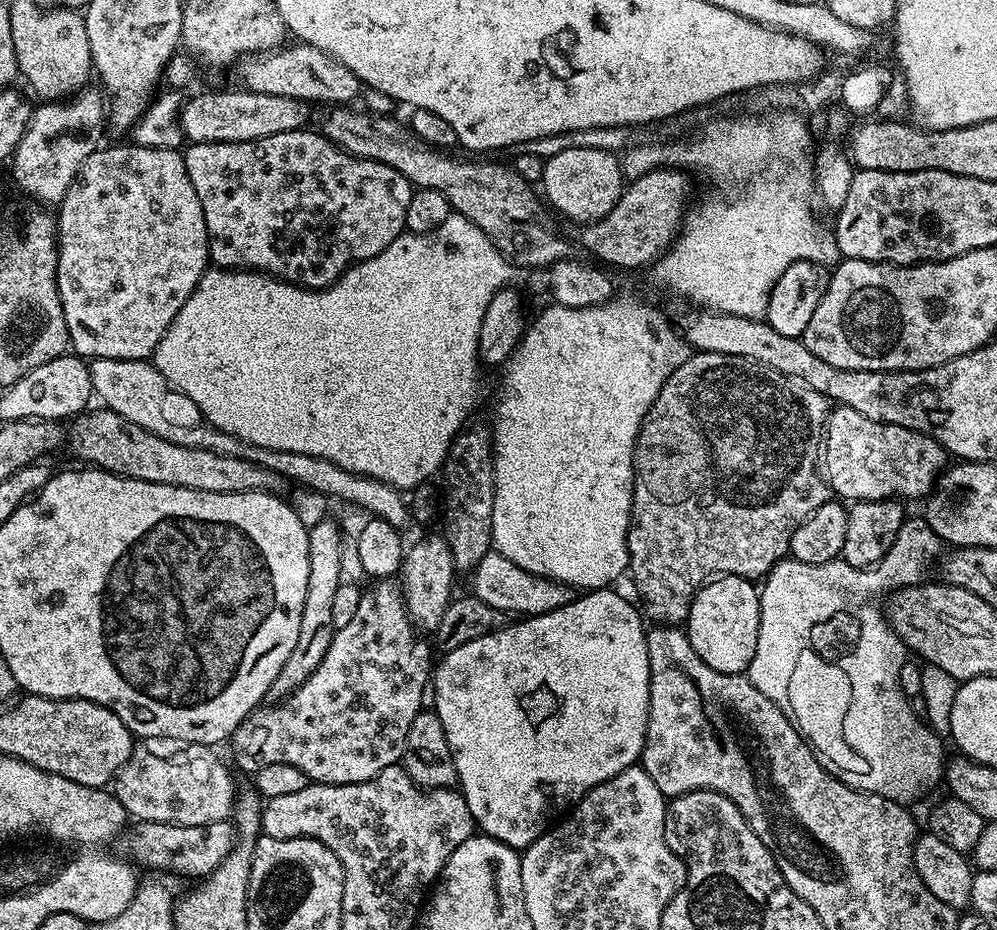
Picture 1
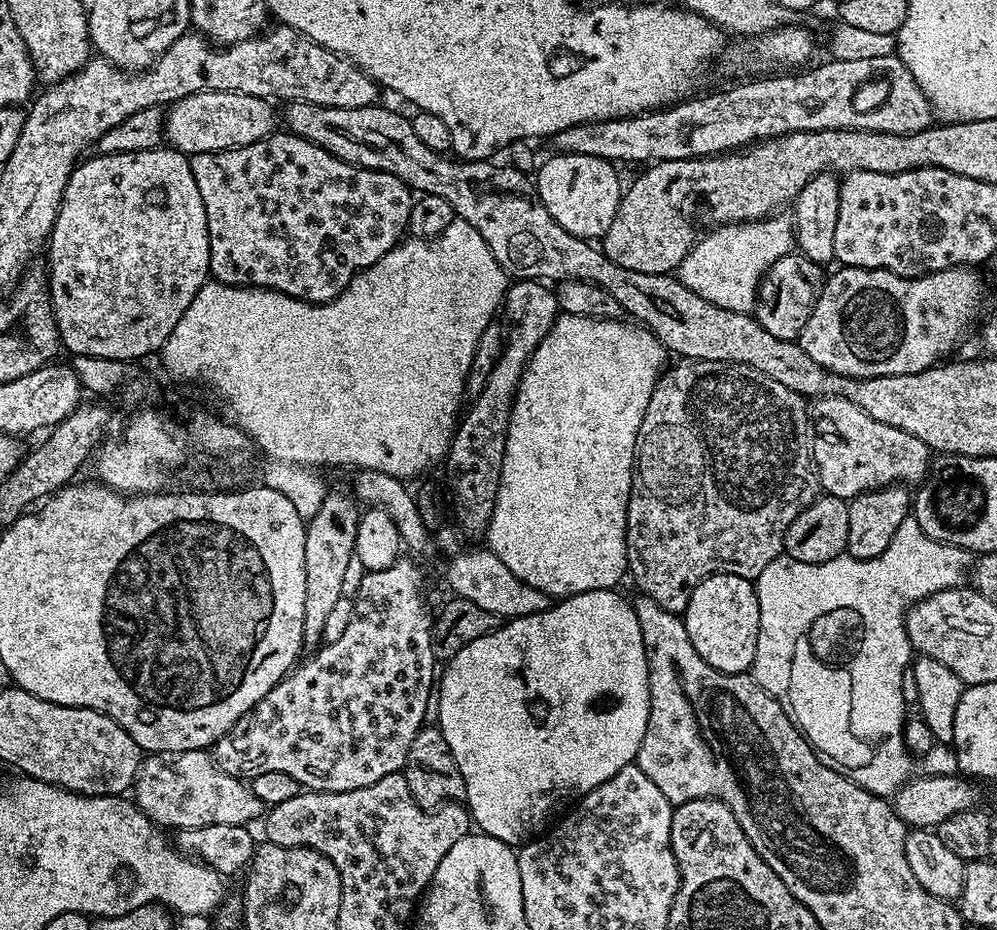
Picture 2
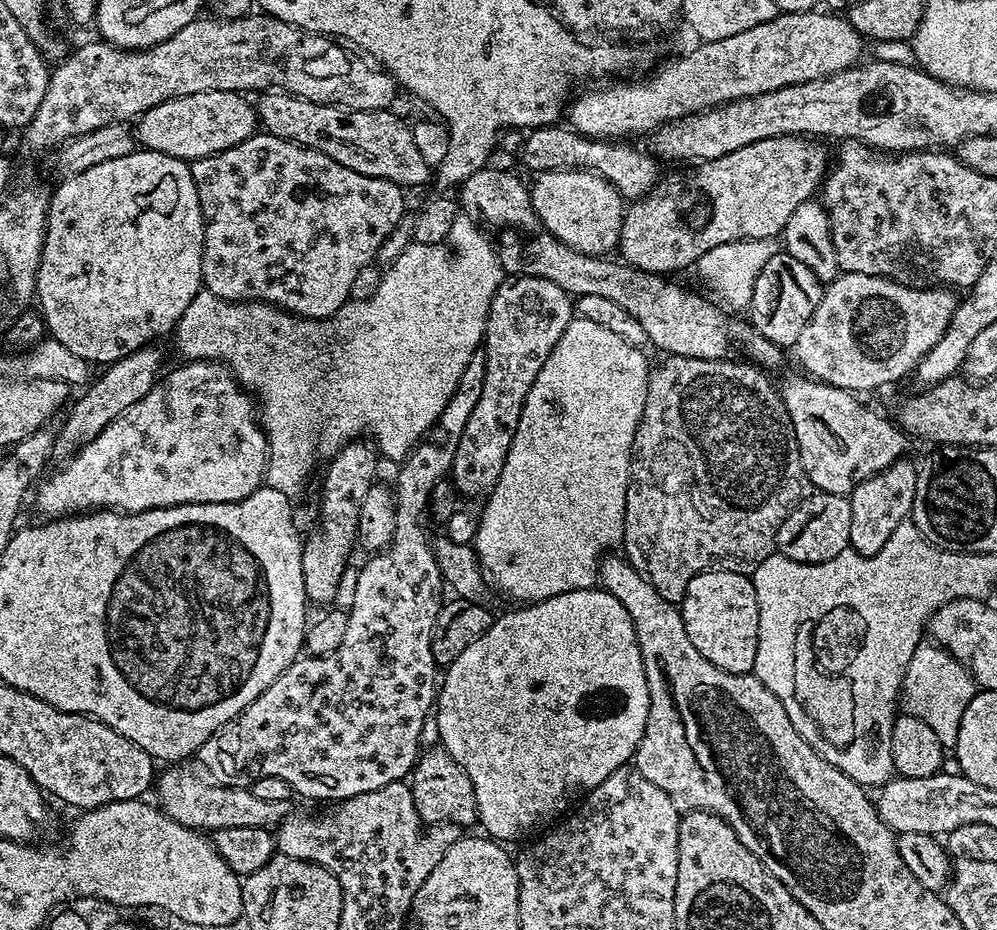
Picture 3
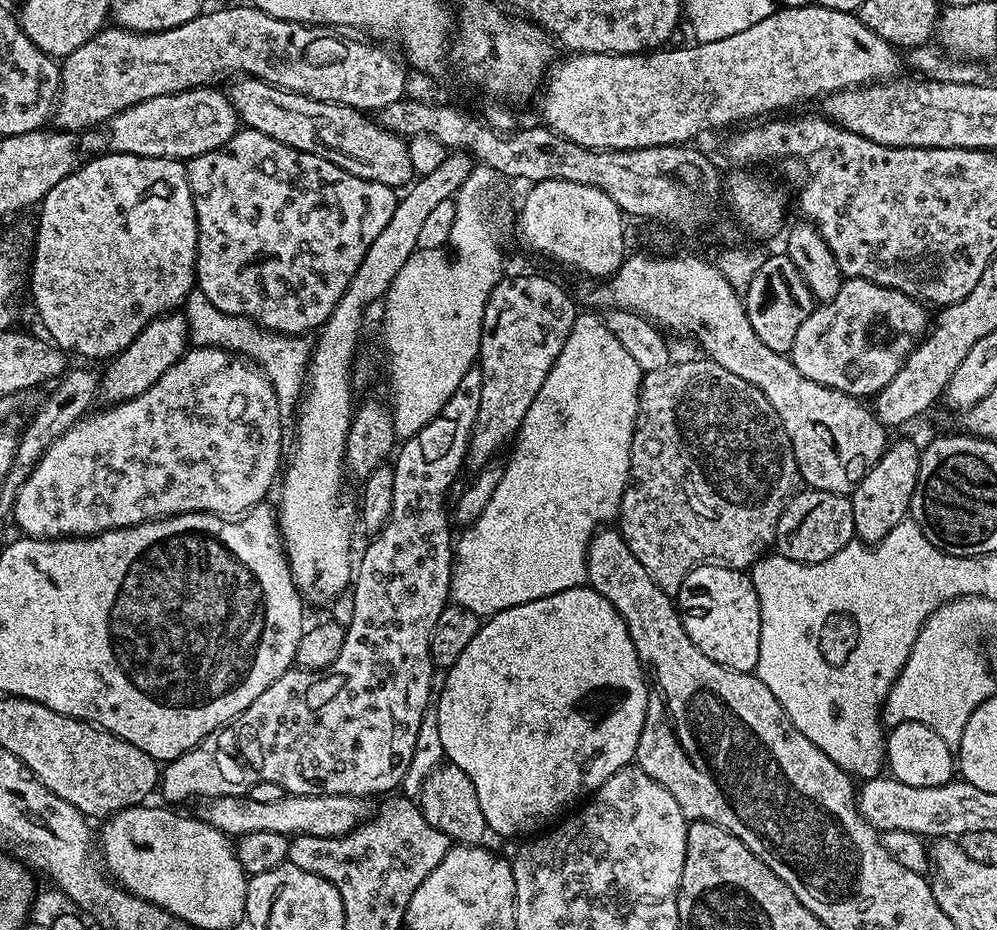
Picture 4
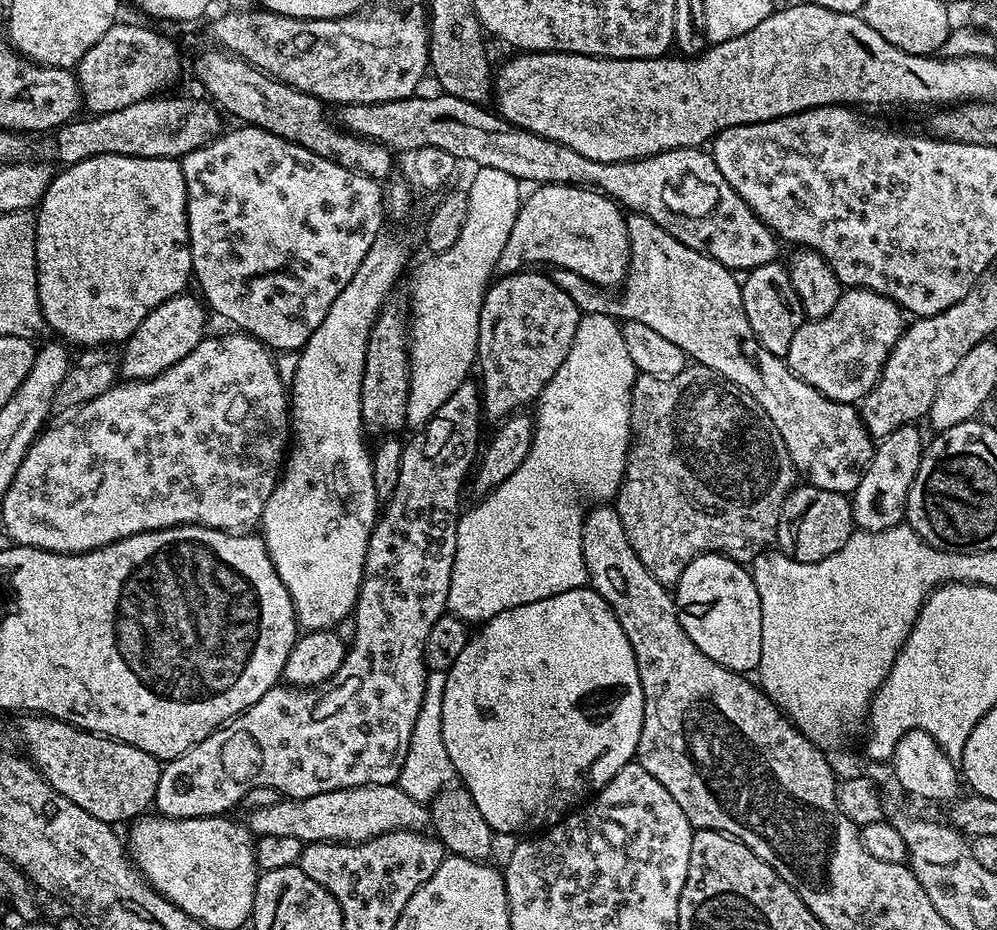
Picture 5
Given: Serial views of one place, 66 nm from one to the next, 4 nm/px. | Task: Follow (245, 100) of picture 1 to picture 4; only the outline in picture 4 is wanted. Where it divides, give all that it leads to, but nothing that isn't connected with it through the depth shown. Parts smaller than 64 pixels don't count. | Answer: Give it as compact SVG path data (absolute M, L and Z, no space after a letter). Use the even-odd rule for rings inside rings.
M209 86L191 88L169 96L146 98L146 102L138 102L114 114L107 124L87 129L82 136L84 151L88 154L121 152L187 162L210 150L218 150L242 128L234 106L220 90L219 87Z

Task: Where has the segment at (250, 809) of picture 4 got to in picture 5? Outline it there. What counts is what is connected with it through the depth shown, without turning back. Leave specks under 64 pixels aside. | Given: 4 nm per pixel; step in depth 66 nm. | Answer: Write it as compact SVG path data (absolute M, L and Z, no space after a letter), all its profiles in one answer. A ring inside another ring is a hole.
M371 784L311 795L310 798L282 798L274 806L253 808L247 813L246 827L253 837L266 834L298 838L305 843L360 843L398 829L425 831L430 821L429 809L396 784Z

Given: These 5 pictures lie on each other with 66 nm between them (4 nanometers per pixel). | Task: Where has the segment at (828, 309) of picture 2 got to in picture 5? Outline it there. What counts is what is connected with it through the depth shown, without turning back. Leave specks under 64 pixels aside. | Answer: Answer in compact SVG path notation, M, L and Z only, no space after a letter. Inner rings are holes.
M848 288L841 291L838 306L834 306L834 310L826 314L826 318L808 320L801 324L800 329L794 334L794 342L790 342L786 363L795 376L802 378L802 382L814 386L814 390L818 390L826 398L836 400L839 404L855 405L863 401L868 391L876 385L880 371L884 369L884 363L894 350L905 327L906 316L899 304L868 288Z

